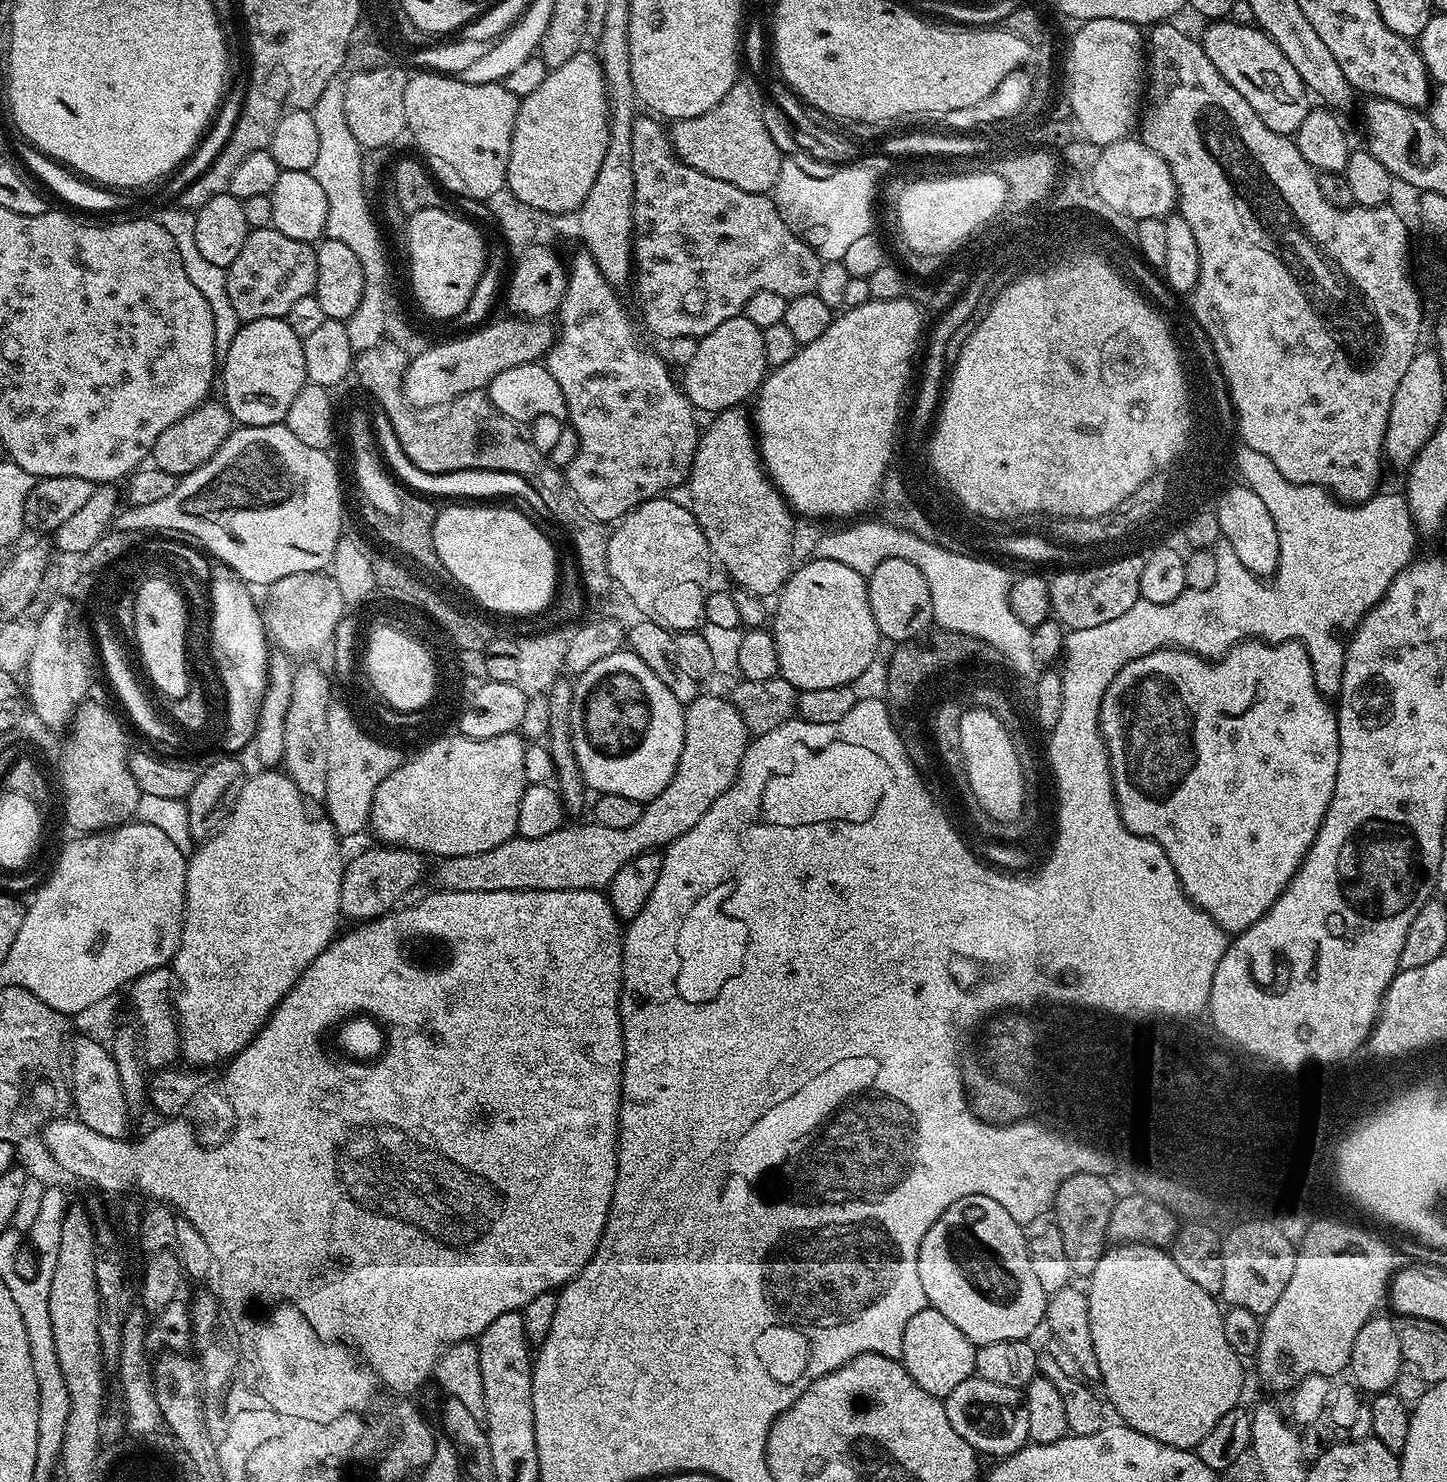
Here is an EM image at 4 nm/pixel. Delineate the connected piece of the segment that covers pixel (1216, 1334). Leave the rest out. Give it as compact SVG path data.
M1118 1244L1109 1247L1102 1254L1098 1266L1094 1266L1092 1275L1087 1277L1086 1291L1090 1306L1090 1338L1094 1338L1094 1354L1098 1358L1098 1370L1100 1371L1099 1383L1104 1384L1105 1393L1103 1392L1103 1395L1106 1397L1107 1403L1111 1407L1113 1404L1117 1414L1121 1416L1117 1417L1127 1427L1138 1430L1138 1434L1146 1434L1146 1438L1154 1438L1166 1446L1195 1450L1202 1442L1202 1438L1206 1438L1206 1434L1210 1434L1210 1430L1214 1430L1218 1418L1222 1418L1222 1414L1226 1414L1231 1408L1235 1408L1241 1403L1240 1395L1244 1392L1244 1368L1240 1365L1243 1364L1242 1358L1238 1354L1234 1354L1234 1350L1230 1350L1230 1342L1226 1342L1226 1330L1222 1330L1224 1312L1217 1297L1202 1290L1202 1286L1197 1286L1175 1264L1171 1251L1156 1248L1152 1244Z

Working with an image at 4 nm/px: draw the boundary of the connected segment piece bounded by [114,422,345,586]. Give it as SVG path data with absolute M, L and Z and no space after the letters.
M283 422L270 426L254 426L253 428L240 426L229 434L226 442L222 442L222 446L216 451L214 458L210 458L210 462L198 466L198 470L194 470L190 474L179 477L174 490L170 490L170 494L166 494L166 498L162 498L158 502L149 502L147 506L125 507L115 517L114 524L117 529L126 532L136 531L149 534L178 534L174 532L181 532L181 537L193 536L201 544L199 547L209 557L217 556L214 558L219 563L232 568L249 586L255 586L255 584L269 586L278 582L280 578L286 578L287 575L302 574L303 572L324 572L331 565L334 550L345 531L344 492L340 489L340 472L336 469L335 462L328 455L329 453L325 450L314 450L314 446L306 446L306 442L302 442L295 434L290 434L288 425Z

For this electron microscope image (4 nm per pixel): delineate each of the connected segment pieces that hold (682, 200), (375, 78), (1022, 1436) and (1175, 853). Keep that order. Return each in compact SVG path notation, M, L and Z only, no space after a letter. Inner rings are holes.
M637 115L632 131L632 149L634 150L634 288L640 295L640 312L644 315L644 324L656 336L661 336L664 342L674 338L686 338L695 336L697 338L710 334L722 322L741 315L750 300L750 294L758 294L758 290L771 290L773 294L782 294L786 297L801 296L807 292L815 292L818 286L818 274L820 273L821 259L816 255L816 250L811 248L806 241L800 240L786 226L776 209L775 199L759 192L747 192L738 190L738 186L730 186L730 182L722 182L722 178L710 178L710 174L702 174L690 166L686 166L676 157L672 150L672 142L665 125L655 115Z
M403 67L382 68L366 70L362 73L354 73L344 80L344 93L346 94L346 122L358 138L361 148L388 148L399 138L405 135L408 127L406 118L406 86L408 85L409 73Z
M973 1378L954 1386L954 1390L944 1400L946 1418L950 1418L950 1426L970 1442L970 1446L976 1449L977 1453L984 1452L991 1458L1003 1458L1014 1454L1018 1449L1029 1443L1028 1419L1026 1418L1026 1406L1021 1389L1010 1386L998 1386L994 1382L986 1382L979 1378Z
M1251 638L1236 644L1226 656L1208 659L1185 652L1182 648L1160 648L1126 662L1114 674L1110 686L1100 703L1100 736L1108 751L1108 764L1112 768L1112 794L1120 811L1120 821L1134 834L1147 836L1170 858L1188 899L1205 912L1220 931L1239 934L1261 920L1283 894L1286 886L1302 866L1310 846L1324 822L1324 815L1332 804L1335 782L1338 778L1338 726L1333 705L1318 690L1310 654L1298 640L1284 640L1269 646L1265 641Z

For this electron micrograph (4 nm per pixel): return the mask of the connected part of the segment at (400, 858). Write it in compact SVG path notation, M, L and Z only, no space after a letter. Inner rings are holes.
M399 846L376 847L380 848L368 848L344 865L340 914L347 919L349 916L352 922L367 922L388 915L424 876L425 857L421 853Z

